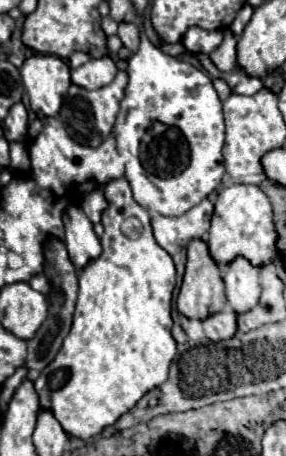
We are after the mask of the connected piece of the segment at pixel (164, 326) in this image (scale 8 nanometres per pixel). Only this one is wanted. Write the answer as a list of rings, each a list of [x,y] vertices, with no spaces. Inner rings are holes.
[[[118,179],[118,181],[112,181],[106,185],[106,199],[108,199],[108,211],[104,211],[102,215],[102,225],[104,225],[104,235],[102,235],[102,255],[88,263],[88,267],[84,267],[80,273],[78,273],[78,283],[80,283],[80,289],[78,289],[78,301],[76,301],[76,311],[74,311],[74,321],[72,321],[72,329],[68,333],[68,337],[64,339],[62,343],[62,349],[58,351],[58,355],[54,357],[54,361],[40,373],[40,377],[34,381],[34,389],[40,397],[40,409],[42,411],[52,411],[52,415],[56,417],[56,421],[62,425],[62,429],[70,435],[70,437],[78,437],[78,439],[90,439],[94,435],[98,435],[104,427],[108,425],[114,425],[118,421],[118,417],[122,417],[124,413],[128,413],[140,399],[144,393],[148,393],[150,389],[162,385],[168,377],[168,367],[170,367],[170,361],[174,359],[176,355],[176,341],[172,339],[172,317],[170,317],[170,301],[172,301],[172,291],[174,291],[174,283],[176,283],[176,269],[174,269],[174,263],[172,263],[172,257],[156,243],[154,235],[152,235],[152,227],[150,227],[150,215],[144,207],[140,207],[134,197],[132,197],[132,190],[127,179]],[[132,217],[132,235],[128,235],[124,231],[124,223]]]

